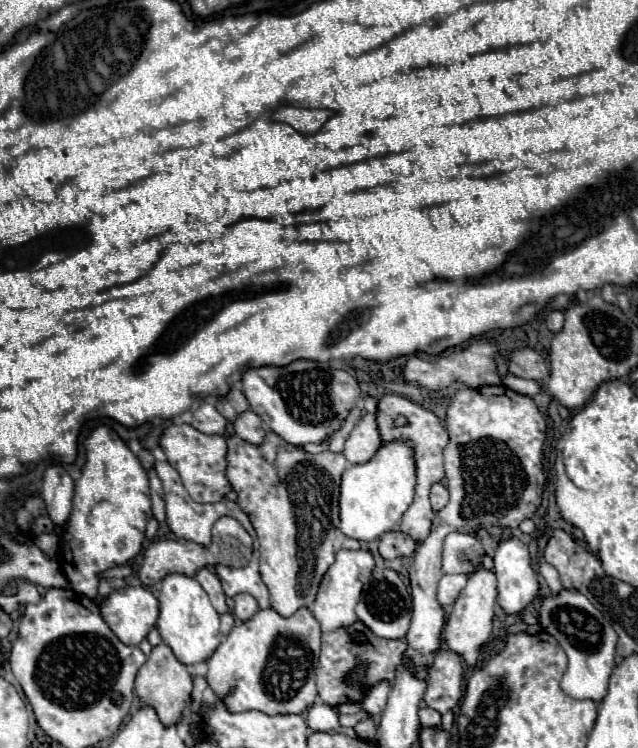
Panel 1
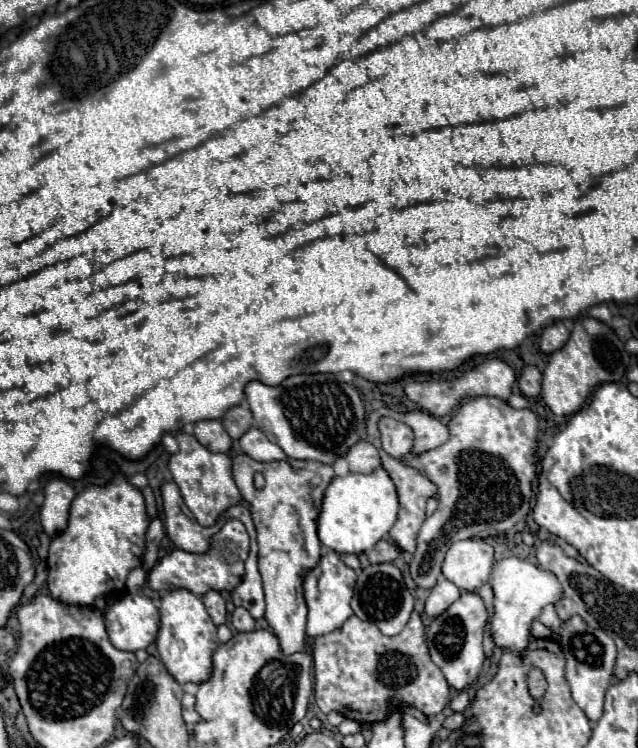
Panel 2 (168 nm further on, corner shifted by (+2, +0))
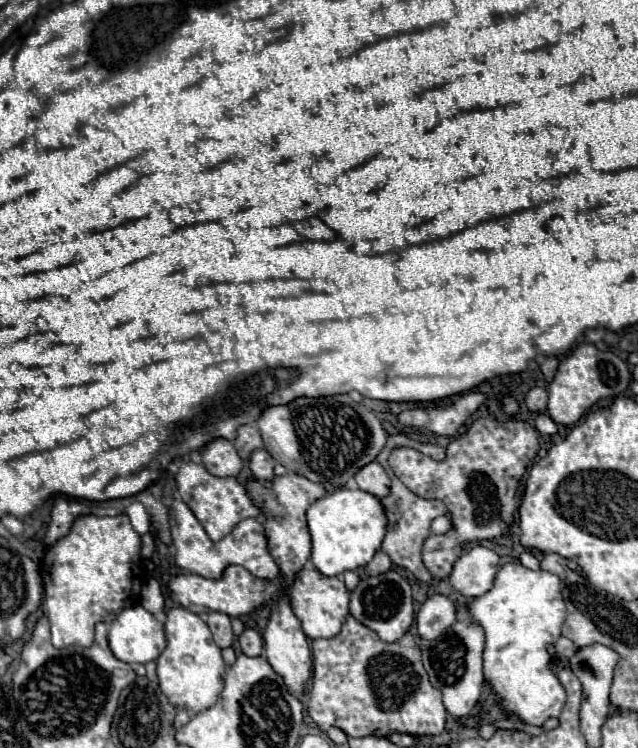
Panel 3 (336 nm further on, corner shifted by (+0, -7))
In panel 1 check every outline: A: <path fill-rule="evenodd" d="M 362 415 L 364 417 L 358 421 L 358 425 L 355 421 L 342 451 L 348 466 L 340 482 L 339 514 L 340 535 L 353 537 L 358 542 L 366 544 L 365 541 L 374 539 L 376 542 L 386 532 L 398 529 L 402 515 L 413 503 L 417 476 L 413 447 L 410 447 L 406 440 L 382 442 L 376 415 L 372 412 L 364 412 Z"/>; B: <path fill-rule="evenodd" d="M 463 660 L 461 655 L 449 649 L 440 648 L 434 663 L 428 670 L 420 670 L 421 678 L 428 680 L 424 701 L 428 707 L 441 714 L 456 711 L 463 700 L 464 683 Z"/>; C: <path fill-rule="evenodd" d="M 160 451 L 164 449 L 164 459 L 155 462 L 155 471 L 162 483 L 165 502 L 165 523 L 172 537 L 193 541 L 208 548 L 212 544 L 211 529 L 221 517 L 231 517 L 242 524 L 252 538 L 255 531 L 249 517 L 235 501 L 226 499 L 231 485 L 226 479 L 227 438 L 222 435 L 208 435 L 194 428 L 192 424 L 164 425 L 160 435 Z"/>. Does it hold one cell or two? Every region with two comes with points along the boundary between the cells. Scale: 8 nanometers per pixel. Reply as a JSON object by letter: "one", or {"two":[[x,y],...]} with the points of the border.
{"A":{"two":[[383,442],[369,459],[360,463],[348,464]]},"B":"one","C":{"two":[[164,459],[177,472],[185,490],[194,500],[215,502],[224,498]]}}

